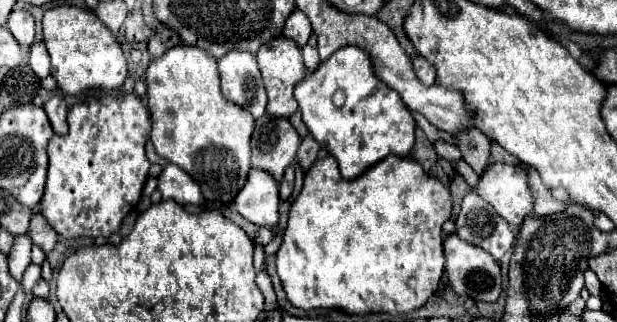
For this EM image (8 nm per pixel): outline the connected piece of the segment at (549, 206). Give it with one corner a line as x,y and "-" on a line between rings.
524,166
524,168
526,168
526,176
528,176
528,186
534,196
534,216
550,216
550,214
556,214
562,208
566,208
568,202
558,202
552,198
550,190
542,184
536,168
530,168
530,166

